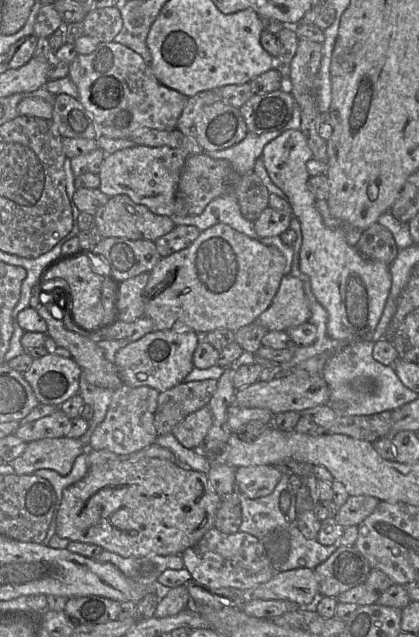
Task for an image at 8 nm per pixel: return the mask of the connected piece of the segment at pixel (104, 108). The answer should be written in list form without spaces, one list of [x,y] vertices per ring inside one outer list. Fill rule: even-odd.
[[[113,41],[100,42],[90,54],[78,54],[70,64],[69,77],[99,134],[115,139],[129,139],[140,128],[176,129],[189,98],[161,84],[141,55]]]

